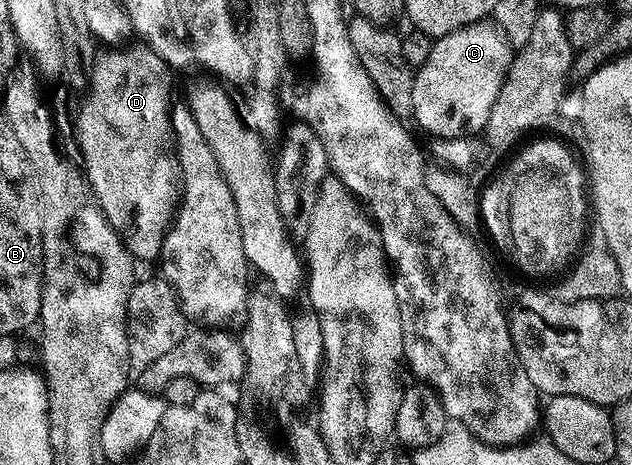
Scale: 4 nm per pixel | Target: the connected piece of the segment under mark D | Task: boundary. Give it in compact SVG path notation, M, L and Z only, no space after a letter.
M149 47L130 49L124 53L106 53L88 73L86 98L76 113L78 149L86 168L86 181L94 192L93 200L135 262L150 261L162 252L162 240L172 224L180 200L180 173L172 152L171 70Z

